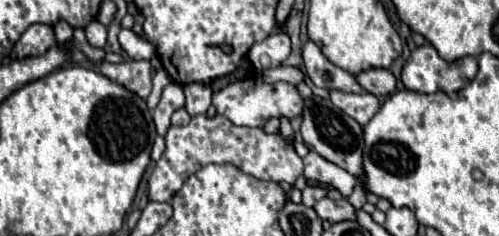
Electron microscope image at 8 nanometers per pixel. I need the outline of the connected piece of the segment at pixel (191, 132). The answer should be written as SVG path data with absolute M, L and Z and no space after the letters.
M197 115L185 127L171 127L165 135L165 143L167 149L157 161L149 179L149 201L171 201L173 195L183 187L187 177L191 177L209 163L231 163L255 179L275 183L287 181L291 185L303 173L303 161L295 153L293 143L285 143L279 135L267 135L259 127L235 127L223 115L215 115L213 119Z

